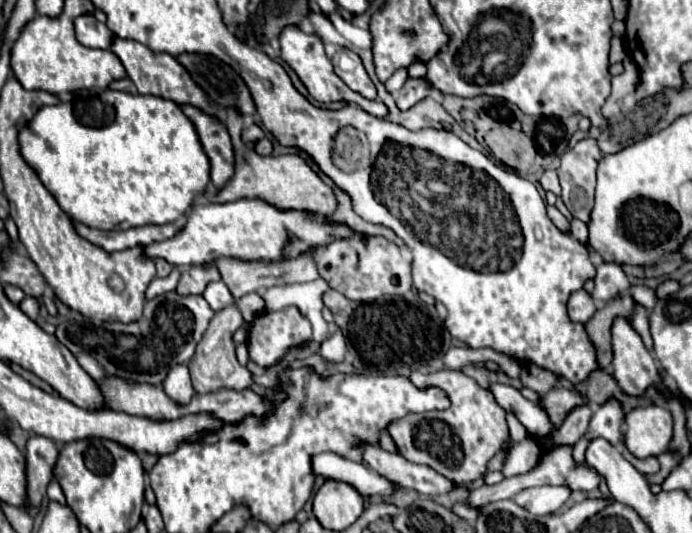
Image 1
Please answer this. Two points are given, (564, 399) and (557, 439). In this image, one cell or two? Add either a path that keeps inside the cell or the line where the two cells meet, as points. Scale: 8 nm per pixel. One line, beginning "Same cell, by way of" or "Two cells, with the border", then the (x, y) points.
Two cells, with the border (554, 430), (559, 429), (559, 427), (563, 425), (563, 421), (567, 418), (568, 412), (572, 411), (572, 408), (580, 407), (580, 404), (587, 403)

